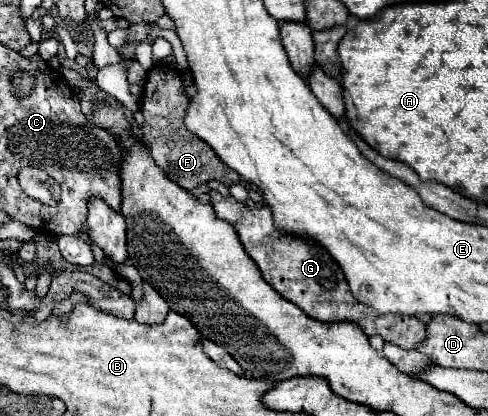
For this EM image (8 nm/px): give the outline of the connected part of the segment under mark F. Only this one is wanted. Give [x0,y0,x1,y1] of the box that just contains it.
[141,64,239,190]

